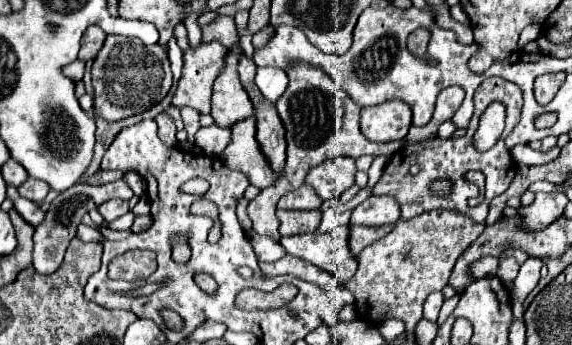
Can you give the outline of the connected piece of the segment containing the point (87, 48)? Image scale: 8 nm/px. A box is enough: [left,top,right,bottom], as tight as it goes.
[78,25,106,61]

